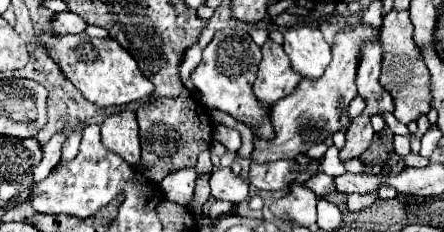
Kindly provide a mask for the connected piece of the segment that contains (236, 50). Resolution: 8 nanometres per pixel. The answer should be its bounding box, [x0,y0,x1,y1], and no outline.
[192,28,262,126]

